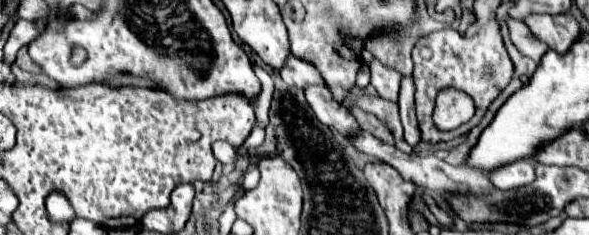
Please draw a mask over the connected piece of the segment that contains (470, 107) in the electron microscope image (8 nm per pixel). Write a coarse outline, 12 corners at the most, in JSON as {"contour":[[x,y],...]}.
{"contour":[[439,93],[435,121],[439,129],[457,129],[473,117],[467,93]]}

